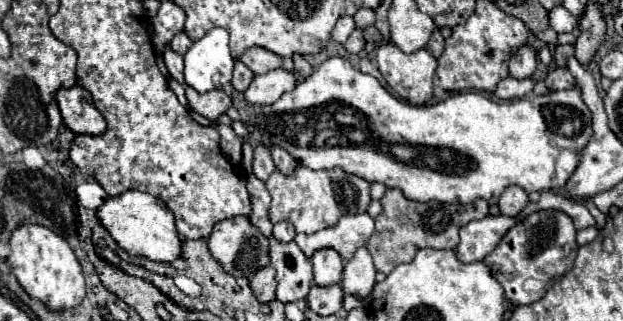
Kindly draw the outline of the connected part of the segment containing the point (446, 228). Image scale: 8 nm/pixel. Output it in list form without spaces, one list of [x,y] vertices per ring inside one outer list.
[[[386,189],[384,197],[380,199],[382,213],[376,217],[376,231],[368,241],[368,251],[374,259],[374,265],[382,273],[390,273],[396,265],[408,263],[414,255],[424,249],[454,249],[458,245],[458,231],[470,221],[482,219],[488,215],[488,203],[478,199],[476,203],[462,205],[462,203],[418,203],[406,199],[400,189]]]

